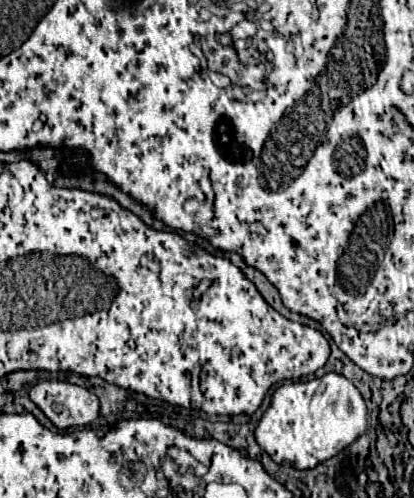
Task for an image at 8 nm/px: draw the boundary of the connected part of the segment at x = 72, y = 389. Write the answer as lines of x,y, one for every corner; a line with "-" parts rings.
41,381
31,387
29,397
59,429
89,425
99,417
99,399
67,381

